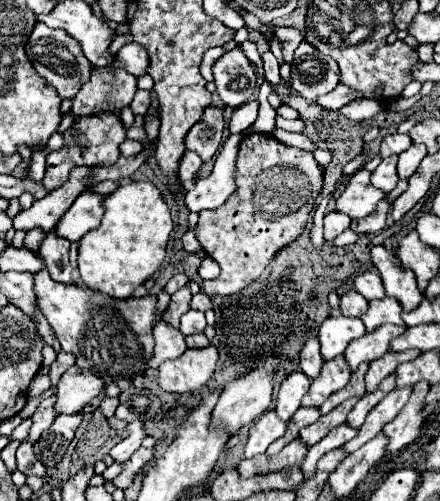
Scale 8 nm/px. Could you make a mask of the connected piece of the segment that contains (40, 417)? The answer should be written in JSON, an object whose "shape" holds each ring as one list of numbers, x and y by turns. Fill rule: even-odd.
{"shape":[[53,394,53,396,41,400,39,408,37,408,35,414,31,416,31,418,33,418,33,426,31,426,31,430,29,430,29,440,31,440,31,442,37,442,39,436,53,424,55,416,57,416,57,412,55,412,55,394]]}

